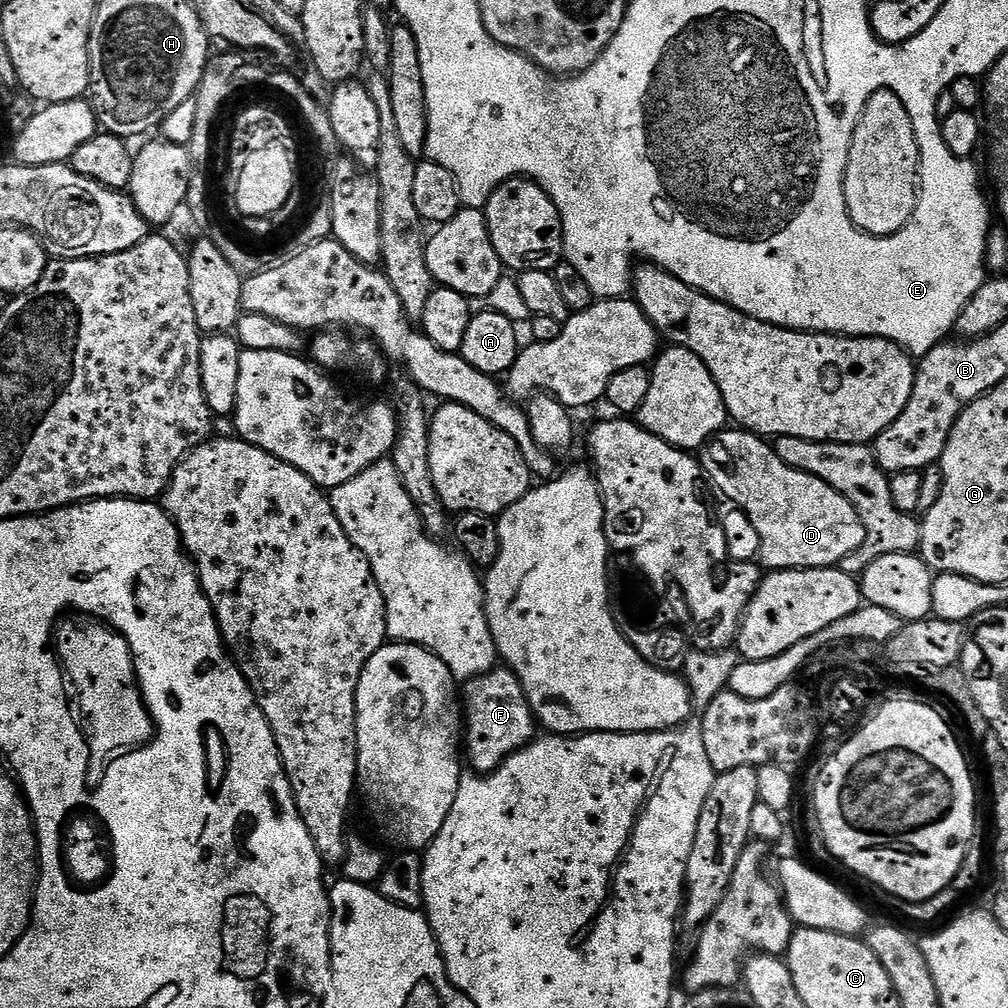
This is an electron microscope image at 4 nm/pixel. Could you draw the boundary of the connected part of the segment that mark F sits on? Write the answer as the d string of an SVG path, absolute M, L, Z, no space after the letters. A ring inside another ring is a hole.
M497 666L492 671L478 678L467 681L462 688L462 744L466 749L466 760L472 763L471 771L476 774L487 774L496 771L508 756L514 755L519 748L525 748L538 736L536 717L528 704L520 680L507 666Z

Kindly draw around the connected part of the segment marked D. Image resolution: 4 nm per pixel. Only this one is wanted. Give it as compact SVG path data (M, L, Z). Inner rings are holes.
M721 430L699 449L698 459L700 466L704 470L704 475L709 481L716 483L716 488L729 500L732 504L737 504L742 511L748 515L748 520L752 523L752 528L756 531L756 536L760 539L760 557L759 563L768 570L787 570L789 568L830 568L839 566L843 560L850 554L854 554L854 550L858 550L858 546L862 546L864 541L864 527L862 526L862 518L858 518L858 510L854 510L854 506L850 506L850 502L846 498L842 498L842 494L838 494L838 490L834 490L834 486L830 486L826 482L822 482L822 478L811 476L809 472L802 470L794 470L790 466L786 466L786 462L782 462L782 458L778 458L775 447L767 439L755 436L753 432L743 430L735 430L736 432L728 432L729 430Z

